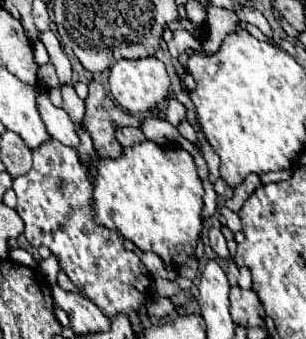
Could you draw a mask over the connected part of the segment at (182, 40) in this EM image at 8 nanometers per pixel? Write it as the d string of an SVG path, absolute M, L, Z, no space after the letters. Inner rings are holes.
M177 30L177 32L173 32L173 38L171 38L171 42L167 46L169 46L171 56L179 58L179 54L185 52L187 48L193 48L197 54L203 54L201 44L203 44L203 36L193 36L193 34L185 32L185 30Z

